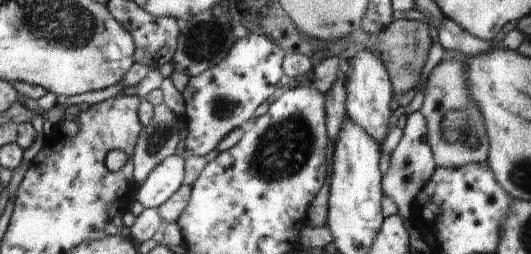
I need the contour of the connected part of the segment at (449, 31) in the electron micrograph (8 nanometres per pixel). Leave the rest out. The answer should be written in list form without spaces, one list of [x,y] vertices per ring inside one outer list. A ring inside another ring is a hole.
[[[444,16],[442,23],[438,25],[439,43],[445,50],[460,51],[465,56],[476,57],[482,53],[488,53],[494,46],[488,42],[474,37],[463,31],[452,19]]]

